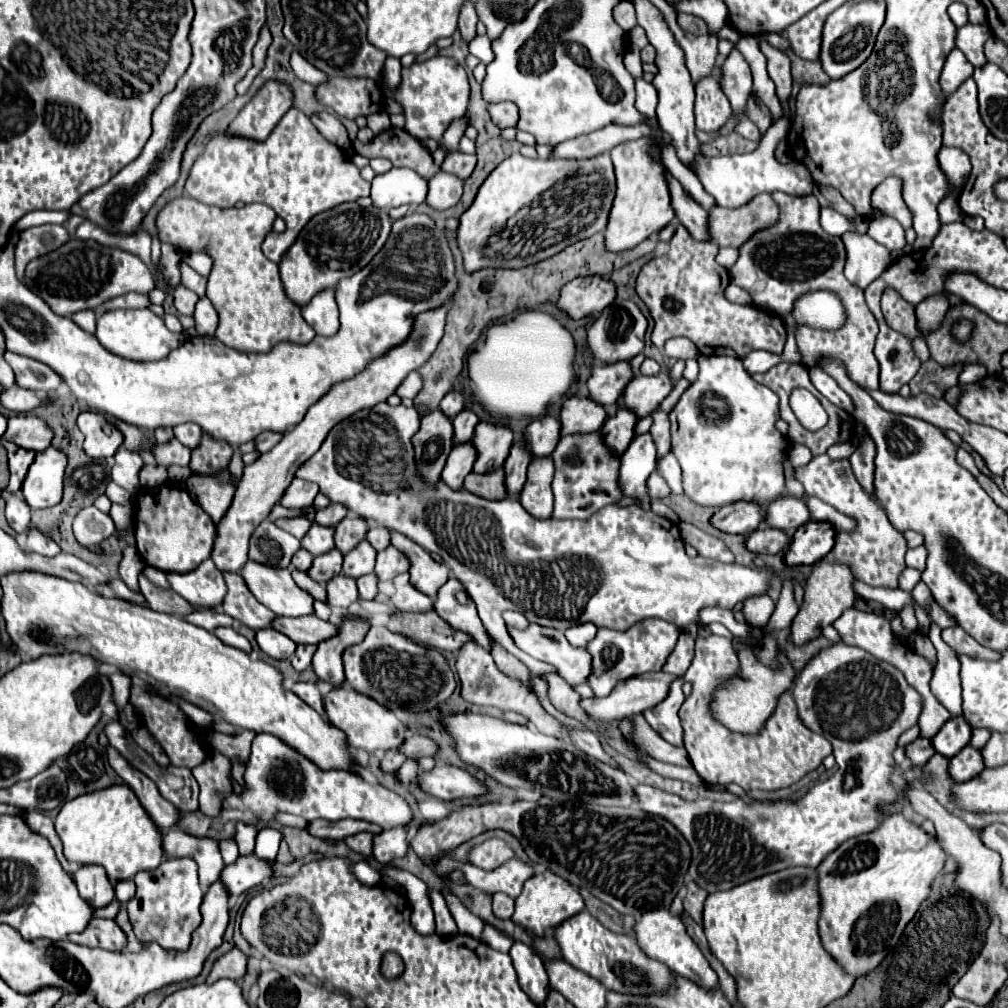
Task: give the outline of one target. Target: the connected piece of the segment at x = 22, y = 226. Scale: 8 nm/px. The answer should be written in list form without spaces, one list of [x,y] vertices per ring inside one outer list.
[[[31,211],[27,213],[17,225],[15,225],[15,231],[25,231],[29,227],[35,227],[35,225],[45,225],[45,223],[65,223],[67,219],[71,217],[69,211]]]

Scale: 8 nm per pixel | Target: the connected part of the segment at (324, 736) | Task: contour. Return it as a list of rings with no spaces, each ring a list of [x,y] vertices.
[[[35,571],[11,573],[1,579],[3,585],[3,601],[1,611],[7,623],[7,633],[21,653],[27,653],[31,659],[41,655],[57,655],[57,653],[89,653],[101,663],[115,665],[129,677],[141,677],[151,687],[161,693],[177,695],[205,711],[209,711],[215,719],[223,719],[239,729],[249,729],[255,733],[271,733],[293,749],[303,753],[321,769],[341,767],[353,769],[351,755],[347,751],[347,743],[343,731],[329,725],[321,719],[317,711],[311,711],[307,703],[303,703],[295,693],[287,691],[281,681],[281,673],[265,661],[253,661],[245,651],[235,647],[227,647],[213,633],[187,623],[177,615],[157,613],[149,607],[133,605],[123,599],[107,599],[93,591],[89,591],[81,583],[71,583],[53,575],[43,575]]]

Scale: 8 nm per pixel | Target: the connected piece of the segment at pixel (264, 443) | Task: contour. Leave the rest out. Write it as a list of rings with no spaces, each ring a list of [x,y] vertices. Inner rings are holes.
[[[265,431],[265,433],[261,433],[261,435],[257,435],[255,439],[253,439],[253,443],[255,443],[255,449],[263,455],[263,453],[267,453],[267,451],[271,451],[279,441],[281,441],[281,433],[273,433],[273,431]]]

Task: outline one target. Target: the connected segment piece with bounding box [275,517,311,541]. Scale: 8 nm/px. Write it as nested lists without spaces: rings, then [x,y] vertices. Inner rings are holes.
[[[297,517],[297,519],[279,519],[275,521],[275,525],[281,527],[281,529],[285,529],[287,533],[295,535],[299,541],[303,539],[303,535],[305,535],[305,533],[309,531],[309,527],[311,527],[311,523],[309,523],[305,517]]]

